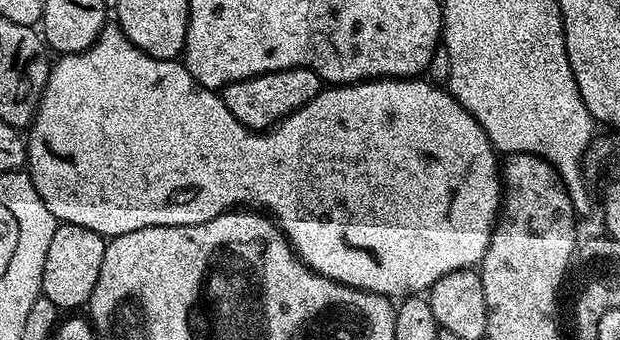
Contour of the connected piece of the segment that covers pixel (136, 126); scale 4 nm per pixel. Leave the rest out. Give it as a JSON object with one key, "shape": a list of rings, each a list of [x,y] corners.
{"shape":[[[115,24],[104,26],[103,31],[99,34],[99,39],[88,50],[82,50],[80,54],[64,54],[58,60],[60,62],[56,61],[52,65],[51,73],[47,75],[43,97],[39,99],[39,108],[35,120],[29,127],[31,135],[27,134],[25,138],[25,166],[37,188],[37,192],[45,200],[45,204],[60,223],[68,222],[69,224],[77,224],[81,228],[89,228],[110,240],[125,232],[137,232],[137,228],[201,224],[213,220],[219,214],[226,214],[228,210],[256,202],[256,204],[251,204],[262,208],[270,217],[277,220],[279,229],[286,234],[287,241],[295,247],[295,253],[302,258],[305,265],[311,267],[318,274],[332,278],[335,282],[344,282],[346,286],[354,286],[357,290],[385,294],[392,300],[399,300],[404,296],[422,295],[424,292],[430,291],[431,286],[445,277],[447,273],[478,267],[489,248],[491,231],[495,228],[501,209],[501,162],[500,159],[495,159],[497,151],[492,146],[489,136],[481,128],[481,124],[477,124],[474,116],[442,85],[416,76],[412,79],[376,78],[366,82],[339,84],[334,88],[327,88],[327,98],[343,98],[343,102],[351,102],[351,98],[355,98],[355,102],[359,102],[359,98],[379,98],[379,102],[391,102],[391,106],[403,106],[403,110],[407,110],[407,106],[411,106],[411,110],[415,110],[415,130],[419,130],[419,134],[423,134],[423,142],[427,142],[427,150],[431,150],[431,154],[435,154],[435,158],[439,158],[439,166],[443,166],[443,170],[439,170],[439,166],[435,166],[435,178],[439,178],[439,190],[447,190],[447,194],[451,194],[451,190],[455,190],[455,222],[451,222],[451,226],[447,226],[447,222],[443,222],[443,230],[439,230],[439,226],[431,226],[431,230],[435,230],[435,234],[431,234],[431,238],[427,238],[427,242],[431,242],[431,246],[427,246],[427,258],[411,258],[411,262],[419,262],[419,266],[395,266],[395,270],[379,270],[379,266],[375,266],[375,270],[371,270],[371,266],[351,266],[351,262],[355,262],[355,258],[347,258],[347,250],[343,250],[343,246],[339,246],[339,234],[335,234],[335,230],[331,230],[331,226],[319,226],[319,222],[303,222],[303,218],[299,218],[299,206],[295,206],[295,194],[291,194],[291,186],[287,186],[287,182],[283,182],[283,178],[279,178],[279,170],[275,170],[275,158],[279,158],[279,154],[283,154],[283,138],[295,138],[295,134],[299,134],[299,130],[303,130],[303,122],[307,122],[307,114],[296,112],[290,118],[284,118],[278,126],[268,129],[266,132],[252,132],[248,126],[239,123],[237,116],[233,116],[233,112],[229,112],[229,108],[225,108],[222,97],[216,91],[206,90],[205,87],[200,86],[197,80],[193,80],[193,76],[187,71],[182,61],[154,58],[145,52],[141,52]]]}

